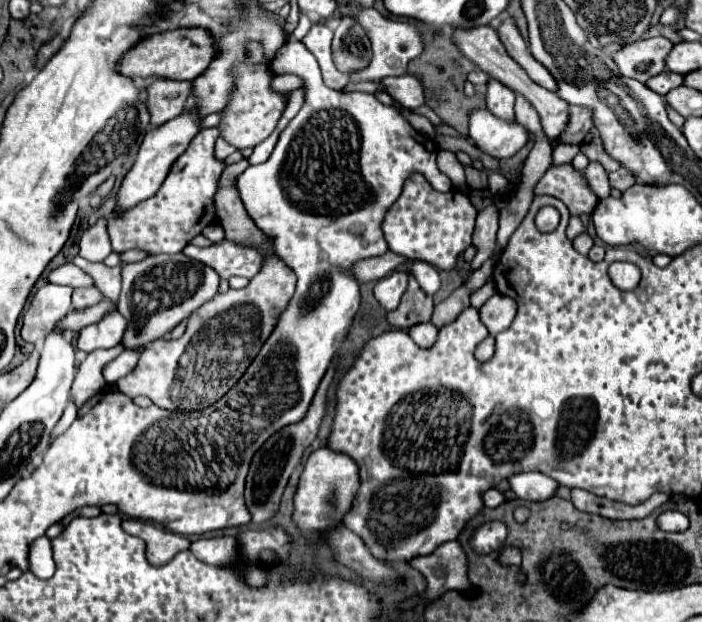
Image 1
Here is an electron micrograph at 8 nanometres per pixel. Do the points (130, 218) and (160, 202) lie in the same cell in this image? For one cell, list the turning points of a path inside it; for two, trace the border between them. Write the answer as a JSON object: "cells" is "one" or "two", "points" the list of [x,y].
{"cells":"one","points":[[162,213]]}

